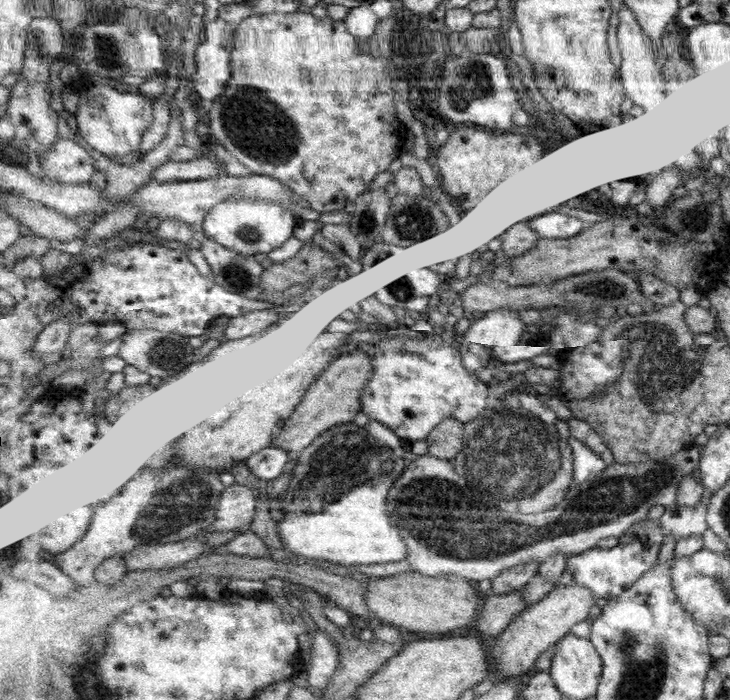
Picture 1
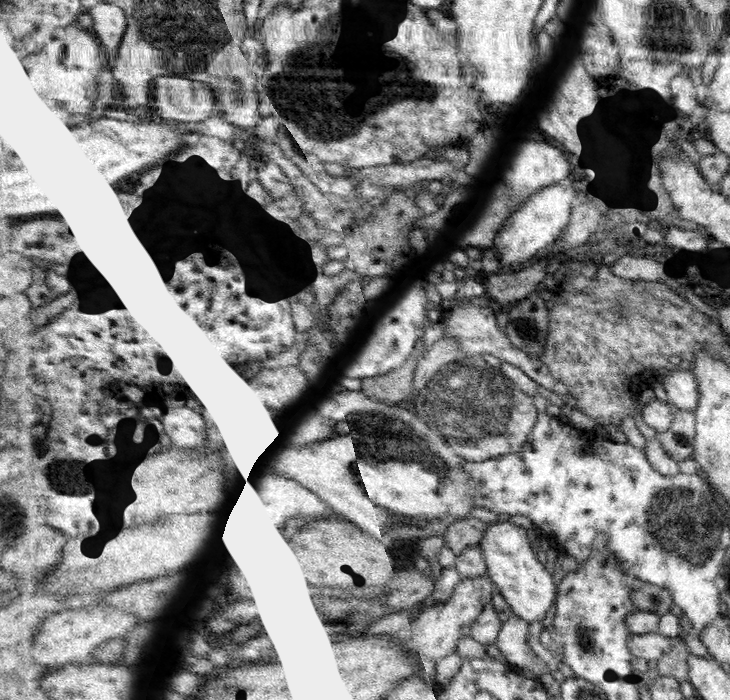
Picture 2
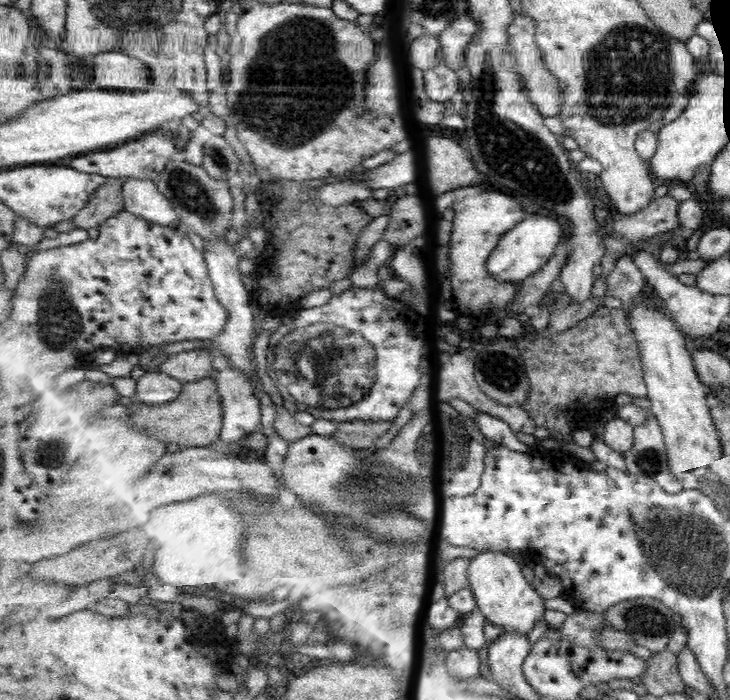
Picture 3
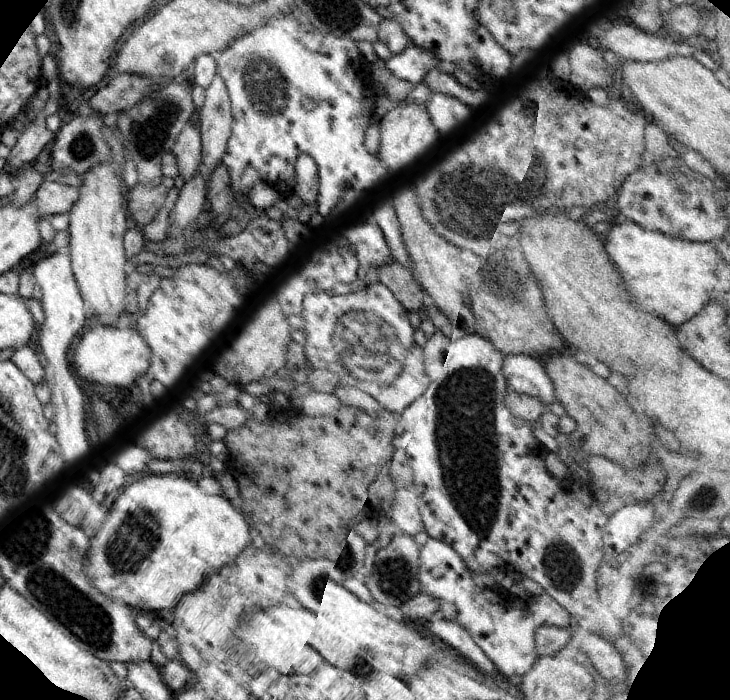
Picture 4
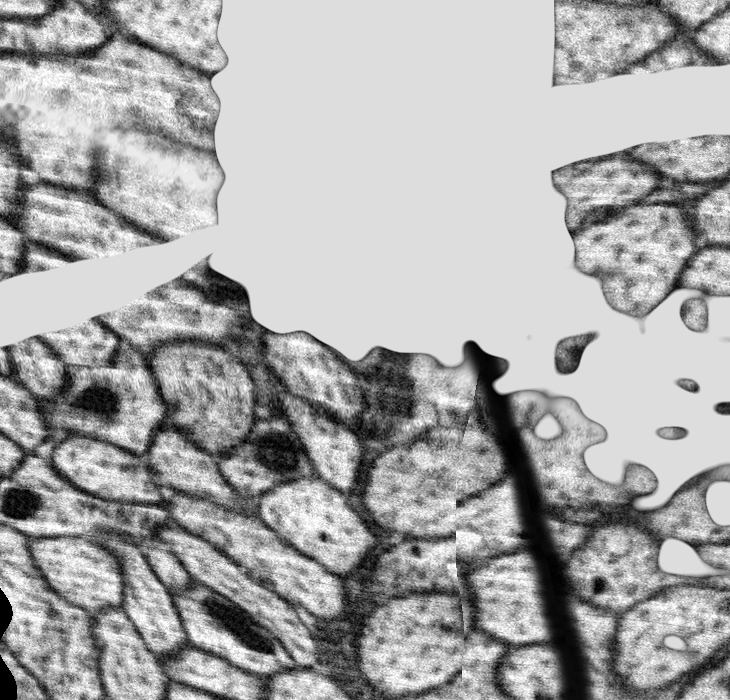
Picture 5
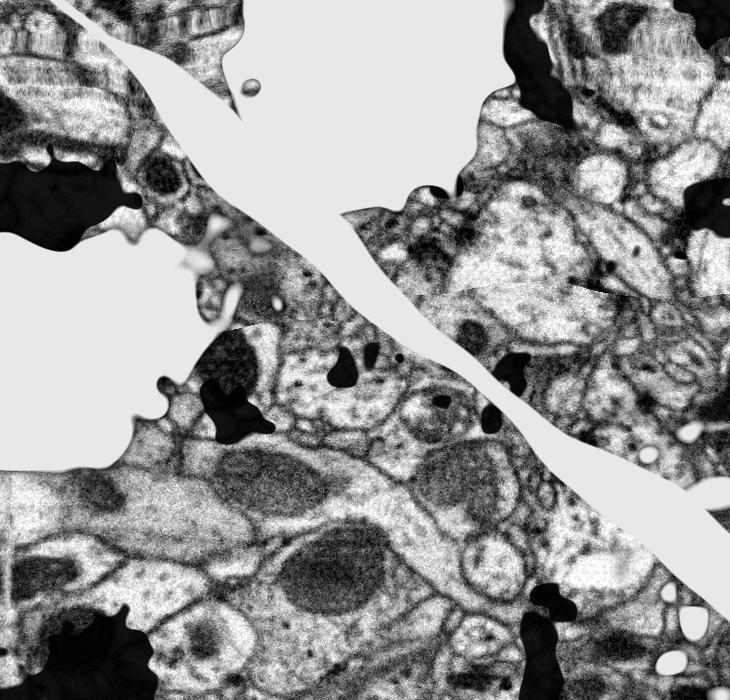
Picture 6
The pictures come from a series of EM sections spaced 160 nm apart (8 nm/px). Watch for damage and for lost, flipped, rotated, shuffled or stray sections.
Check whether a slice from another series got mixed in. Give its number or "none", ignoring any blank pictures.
5

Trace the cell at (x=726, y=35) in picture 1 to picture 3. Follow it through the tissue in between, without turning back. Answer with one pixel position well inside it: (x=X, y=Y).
(x=694, y=141)

